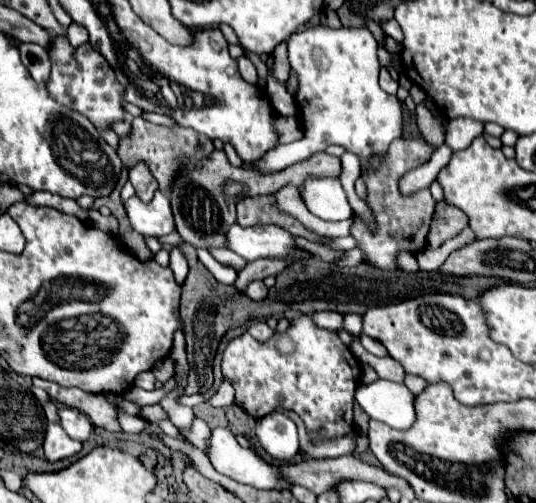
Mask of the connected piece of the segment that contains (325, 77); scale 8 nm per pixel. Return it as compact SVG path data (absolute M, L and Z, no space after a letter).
M319 24L291 36L287 40L287 52L289 52L291 68L299 74L301 88L297 92L297 104L301 108L305 136L299 142L273 148L271 152L267 152L261 160L257 160L251 166L253 170L261 170L267 174L281 172L281 170L285 170L297 162L307 160L311 154L325 150L331 144L339 144L347 152L357 154L361 158L361 166L367 166L367 162L373 156L385 154L389 144L403 134L401 102L397 100L397 96L387 96L387 92L383 92L377 84L377 76L379 76L377 42L367 28L332 29Z

